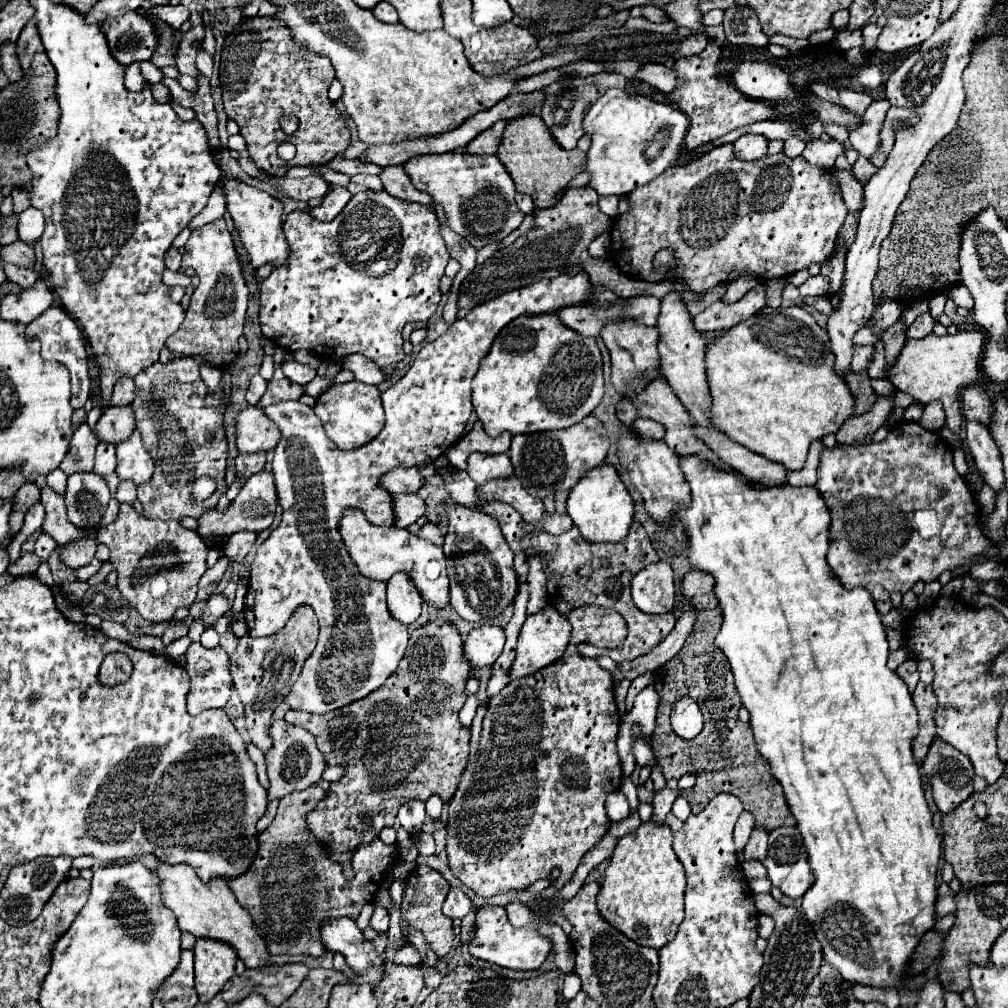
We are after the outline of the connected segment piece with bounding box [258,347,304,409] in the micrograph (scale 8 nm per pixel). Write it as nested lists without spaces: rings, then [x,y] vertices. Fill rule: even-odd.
[[[278,347],[276,349],[276,355],[274,355],[274,363],[276,363],[276,373],[272,377],[272,381],[268,383],[268,389],[262,397],[262,401],[258,403],[258,407],[268,407],[268,405],[274,405],[274,403],[280,403],[280,401],[298,401],[302,395],[304,395],[304,387],[298,385],[298,383],[292,383],[288,377],[284,377],[284,373],[280,371],[280,363],[282,363],[282,357],[284,357],[284,349]]]

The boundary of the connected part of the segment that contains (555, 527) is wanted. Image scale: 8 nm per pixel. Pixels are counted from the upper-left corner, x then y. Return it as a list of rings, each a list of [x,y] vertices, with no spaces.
[[[554,513],[544,521],[544,531],[550,535],[566,533],[572,527],[572,519],[566,513]]]

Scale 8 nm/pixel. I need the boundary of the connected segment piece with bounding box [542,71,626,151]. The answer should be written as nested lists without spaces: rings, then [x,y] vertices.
[[[598,73],[598,75],[590,75],[586,79],[578,79],[578,77],[570,77],[570,79],[564,79],[564,81],[558,81],[554,83],[552,87],[546,87],[546,105],[544,105],[544,111],[542,111],[542,121],[544,125],[548,127],[550,135],[554,137],[554,141],[570,151],[570,149],[576,149],[576,143],[578,139],[584,135],[584,127],[582,127],[582,121],[584,121],[584,113],[608,91],[608,89],[622,89],[626,87],[626,77],[618,75],[618,73]]]

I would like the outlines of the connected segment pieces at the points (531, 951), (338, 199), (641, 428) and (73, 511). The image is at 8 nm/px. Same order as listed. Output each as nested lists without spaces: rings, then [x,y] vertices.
[[[482,905],[476,913],[476,937],[468,949],[474,957],[496,963],[500,967],[518,969],[518,971],[534,971],[534,969],[540,969],[540,965],[550,955],[552,943],[548,937],[540,935],[534,925],[526,925],[520,929],[512,927],[508,917],[506,917],[504,907]]]
[[[334,187],[330,193],[326,193],[326,197],[322,199],[322,203],[314,209],[310,209],[310,215],[316,217],[318,221],[330,221],[334,219],[350,201],[350,191],[344,187]]]
[[[638,417],[634,423],[632,423],[632,431],[640,437],[640,439],[652,439],[652,441],[658,441],[664,437],[664,429],[662,425],[658,425],[656,421],[650,421],[650,419],[642,419]]]
[[[74,473],[68,477],[68,489],[64,495],[68,517],[78,529],[88,529],[98,525],[106,505],[110,501],[110,491],[106,481],[96,473]]]

